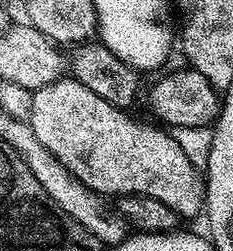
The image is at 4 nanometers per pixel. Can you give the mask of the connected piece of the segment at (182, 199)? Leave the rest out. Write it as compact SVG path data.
M75 78L52 81L33 91L32 98L33 106L26 120L37 140L90 190L105 198L158 198L180 218L205 211L205 177L171 131L142 124L128 116L132 114L125 109L115 108L106 98L98 98L90 86Z

